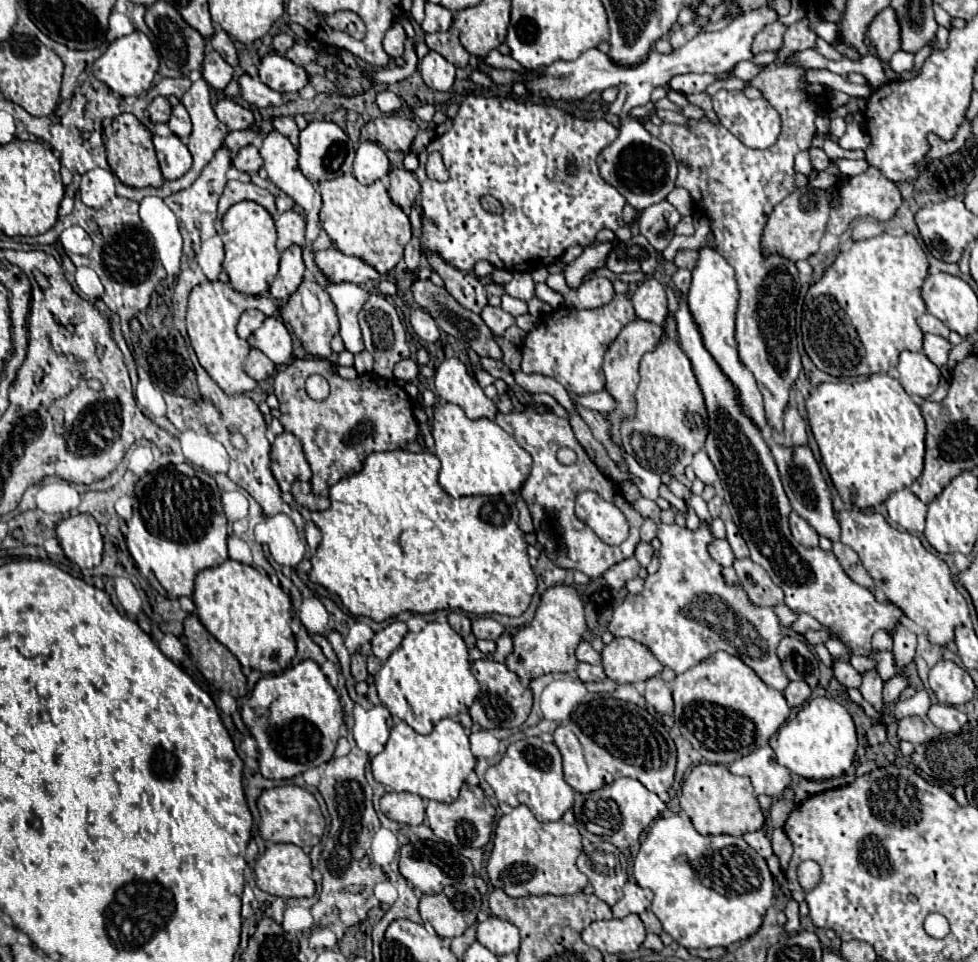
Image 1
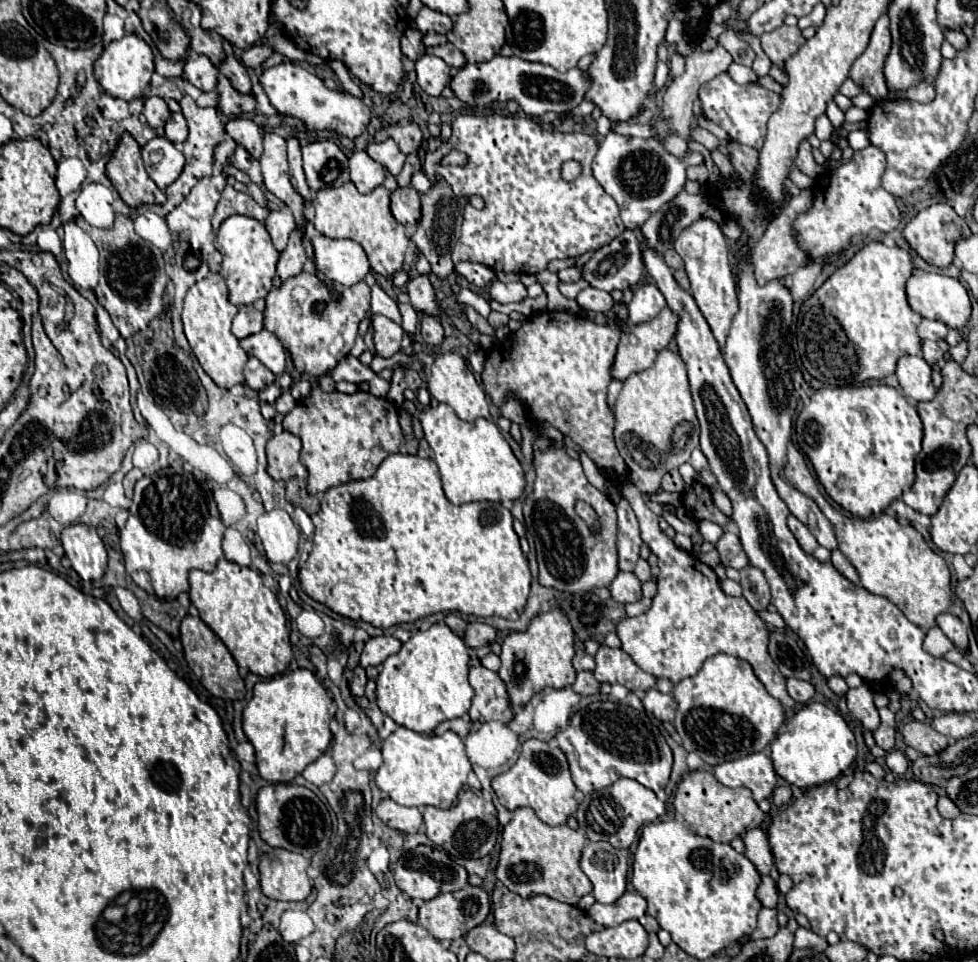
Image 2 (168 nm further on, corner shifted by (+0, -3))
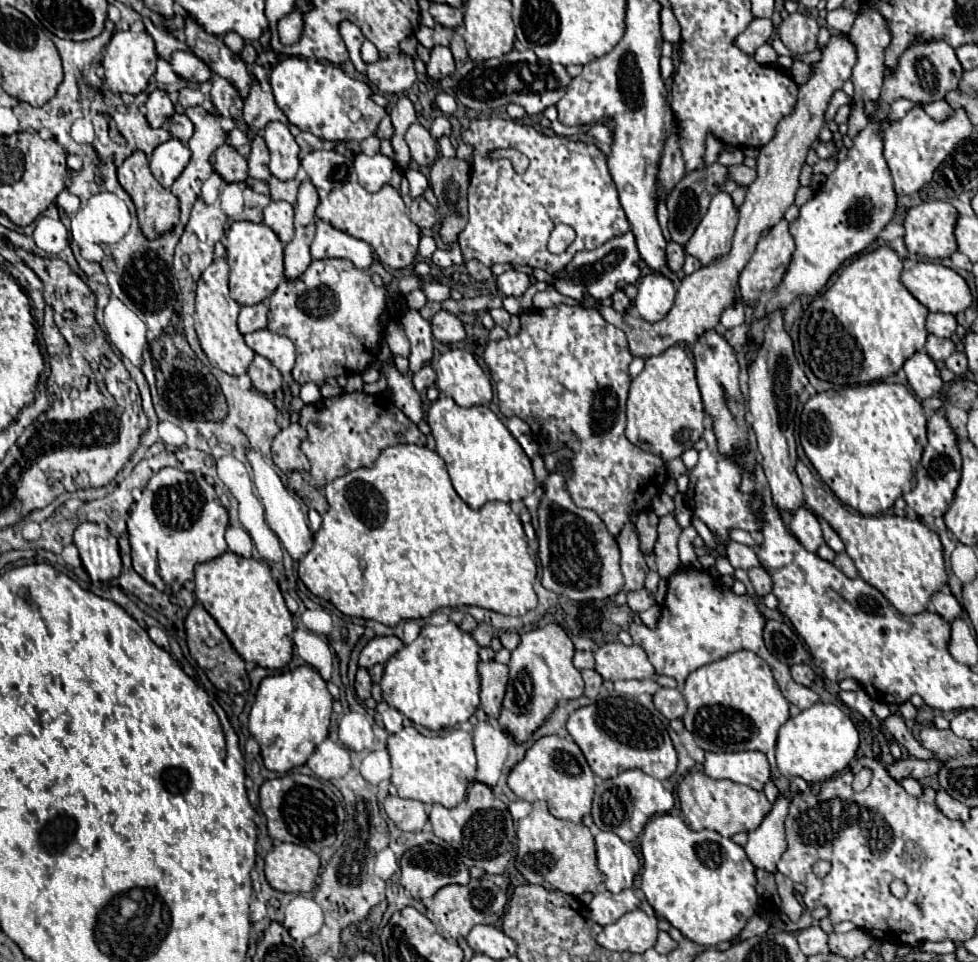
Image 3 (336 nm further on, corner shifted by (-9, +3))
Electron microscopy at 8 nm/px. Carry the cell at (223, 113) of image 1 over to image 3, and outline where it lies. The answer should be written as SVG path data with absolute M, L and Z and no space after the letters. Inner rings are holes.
M254 135L252 153L248 157L248 175L254 179L260 179L260 181L268 181L272 177L272 173L268 171L268 161L270 161L270 153L268 153L264 137Z

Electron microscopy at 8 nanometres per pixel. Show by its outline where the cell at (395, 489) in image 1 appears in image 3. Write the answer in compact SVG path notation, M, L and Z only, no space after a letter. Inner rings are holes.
M408 443L388 447L382 451L374 467L370 469L362 467L356 471L350 471L334 479L332 483L328 483L324 491L326 491L326 499L330 507L322 517L322 529L314 535L314 547L306 553L306 557L298 565L298 575L310 593L330 601L342 615L374 619L374 621L394 627L400 619L426 619L432 611L442 609L442 607L476 605L476 607L484 607L484 609L490 609L502 615L524 615L526 611L536 607L536 593L532 589L532 583L536 579L536 563L528 553L528 539L522 529L520 517L510 509L510 503L504 503L504 501L488 501L480 509L468 507L454 491L450 477L446 473L444 459L436 451L430 451L428 447L408 445Z

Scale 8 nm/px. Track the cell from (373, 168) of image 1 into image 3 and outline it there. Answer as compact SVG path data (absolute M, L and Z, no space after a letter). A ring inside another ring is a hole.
M358 153L356 159L354 159L354 169L358 173L360 185L366 191L376 193L378 189L382 189L390 181L394 163L392 163L392 159L384 157L382 153L372 155L372 157L364 155L364 153Z

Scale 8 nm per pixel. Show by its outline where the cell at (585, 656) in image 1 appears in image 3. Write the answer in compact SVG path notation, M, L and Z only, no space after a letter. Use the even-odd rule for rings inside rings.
M576 651L574 655L576 669L592 669L594 667L594 653L592 651Z

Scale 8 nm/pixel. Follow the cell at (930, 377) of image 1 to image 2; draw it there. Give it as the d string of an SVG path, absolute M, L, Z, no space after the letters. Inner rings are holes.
M905 355L897 361L897 379L903 395L915 401L931 401L935 397L935 387L931 381L931 367L923 357Z

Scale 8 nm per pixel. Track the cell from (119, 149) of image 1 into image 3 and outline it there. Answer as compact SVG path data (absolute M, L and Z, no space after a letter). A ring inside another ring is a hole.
M134 151L128 159L124 159L124 163L118 167L118 181L136 205L140 229L144 231L144 235L150 235L150 239L154 239L154 235L162 235L178 223L178 199L176 199L176 195L172 195L172 191L164 189L154 179L144 151Z

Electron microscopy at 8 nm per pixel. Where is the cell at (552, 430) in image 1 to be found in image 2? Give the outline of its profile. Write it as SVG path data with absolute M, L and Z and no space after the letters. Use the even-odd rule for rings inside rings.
M559 445L551 451L535 451L533 467L537 479L533 485L533 507L523 507L527 533L535 541L537 563L539 563L539 583L543 587L561 593L587 593L595 587L609 587L613 577L619 573L617 567L617 513L615 505L597 491L585 477L583 467L577 459L569 457ZM577 499L587 501L599 515L603 531L611 531L611 537L593 537L593 531L575 513L573 505Z

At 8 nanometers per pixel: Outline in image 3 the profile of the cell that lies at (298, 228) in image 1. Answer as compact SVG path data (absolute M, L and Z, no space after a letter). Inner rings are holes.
M272 201L264 211L264 223L280 237L286 245L294 237L294 207L286 201Z

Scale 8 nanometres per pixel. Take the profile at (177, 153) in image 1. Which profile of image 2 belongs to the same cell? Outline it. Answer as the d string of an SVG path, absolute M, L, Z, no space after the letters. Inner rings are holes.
M155 137L143 147L143 163L147 175L155 181L159 189L169 187L183 171L183 153L165 137Z

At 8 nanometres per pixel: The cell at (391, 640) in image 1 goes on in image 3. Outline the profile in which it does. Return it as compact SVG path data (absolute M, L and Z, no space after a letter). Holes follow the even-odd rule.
M396 635L374 637L372 641L368 641L368 645L360 653L360 667L372 669L376 663L386 663L388 657L392 657L402 647L404 647L404 643Z

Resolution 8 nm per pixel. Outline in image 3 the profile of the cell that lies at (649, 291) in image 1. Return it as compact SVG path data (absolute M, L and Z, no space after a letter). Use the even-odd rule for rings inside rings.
M648 273L638 283L636 311L648 323L656 323L668 315L674 295L676 285L670 279L666 279L662 273Z

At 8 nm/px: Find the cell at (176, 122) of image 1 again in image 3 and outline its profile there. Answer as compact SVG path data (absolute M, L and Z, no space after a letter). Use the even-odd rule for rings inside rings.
M174 113L172 115L172 119L170 119L170 133L172 133L172 137L180 139L182 143L188 143L190 141L190 137L194 135L194 125L188 119L186 113L182 113L182 115L180 113Z

